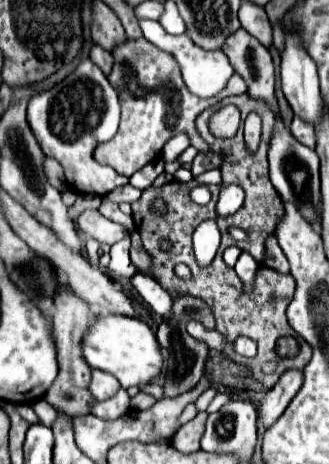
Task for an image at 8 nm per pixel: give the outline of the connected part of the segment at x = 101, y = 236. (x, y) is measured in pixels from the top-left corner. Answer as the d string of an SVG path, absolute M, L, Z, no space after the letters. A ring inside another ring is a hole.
M88 209L78 217L78 229L86 235L86 237L94 237L100 243L108 243L114 245L116 241L130 237L132 231L128 231L124 225L118 225L110 219L106 219L100 211L96 209Z

